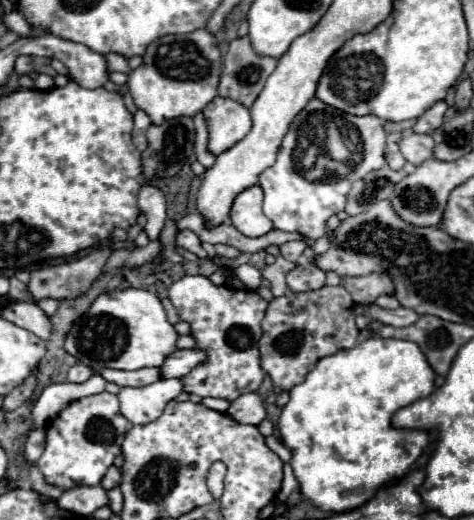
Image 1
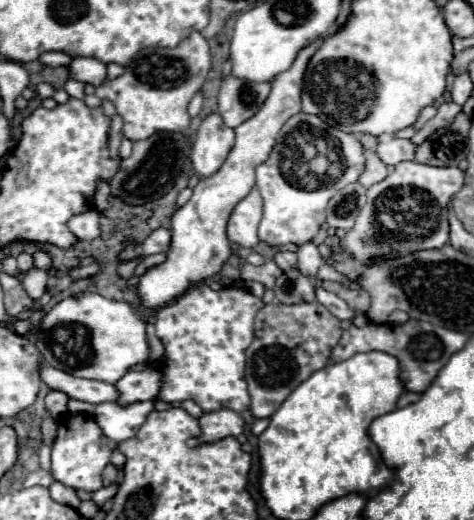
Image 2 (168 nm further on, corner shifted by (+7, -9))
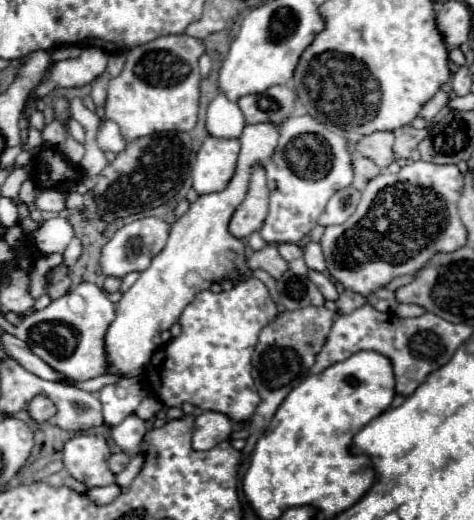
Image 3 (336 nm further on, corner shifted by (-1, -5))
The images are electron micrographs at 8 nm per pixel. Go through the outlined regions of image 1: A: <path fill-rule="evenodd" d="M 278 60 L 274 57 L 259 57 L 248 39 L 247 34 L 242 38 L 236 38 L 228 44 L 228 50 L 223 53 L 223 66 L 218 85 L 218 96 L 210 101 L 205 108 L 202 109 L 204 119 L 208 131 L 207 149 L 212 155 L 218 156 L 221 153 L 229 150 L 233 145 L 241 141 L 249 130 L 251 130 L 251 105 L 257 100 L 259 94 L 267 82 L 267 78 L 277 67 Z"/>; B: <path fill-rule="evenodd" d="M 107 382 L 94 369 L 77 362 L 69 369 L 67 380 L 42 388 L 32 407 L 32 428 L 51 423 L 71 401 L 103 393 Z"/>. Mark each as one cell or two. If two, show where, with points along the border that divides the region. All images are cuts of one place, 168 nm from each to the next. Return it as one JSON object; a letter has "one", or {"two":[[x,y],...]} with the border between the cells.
{"A":{"two":[[218,96],[232,98],[249,108]]},"B":{"two":[[93,373],[83,382],[66,382]]}}

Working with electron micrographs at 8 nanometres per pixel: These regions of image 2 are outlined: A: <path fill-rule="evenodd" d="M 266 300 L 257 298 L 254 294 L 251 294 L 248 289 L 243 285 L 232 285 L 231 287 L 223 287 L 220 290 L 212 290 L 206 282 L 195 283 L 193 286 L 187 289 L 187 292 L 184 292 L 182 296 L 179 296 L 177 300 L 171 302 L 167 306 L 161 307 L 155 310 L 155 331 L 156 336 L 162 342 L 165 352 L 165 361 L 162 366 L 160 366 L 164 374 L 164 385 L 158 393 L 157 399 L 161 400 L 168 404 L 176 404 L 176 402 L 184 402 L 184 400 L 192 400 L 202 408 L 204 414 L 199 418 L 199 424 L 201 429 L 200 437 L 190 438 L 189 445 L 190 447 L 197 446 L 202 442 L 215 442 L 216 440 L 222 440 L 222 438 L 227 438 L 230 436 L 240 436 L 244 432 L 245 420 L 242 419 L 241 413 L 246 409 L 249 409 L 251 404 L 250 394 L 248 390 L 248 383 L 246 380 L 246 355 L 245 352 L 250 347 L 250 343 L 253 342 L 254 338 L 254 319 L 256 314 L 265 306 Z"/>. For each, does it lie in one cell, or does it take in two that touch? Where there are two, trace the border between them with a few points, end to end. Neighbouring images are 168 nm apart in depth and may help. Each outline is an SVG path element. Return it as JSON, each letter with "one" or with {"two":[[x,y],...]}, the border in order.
{"A":{"two":[[204,413],[222,407],[229,407],[240,413]]}}

